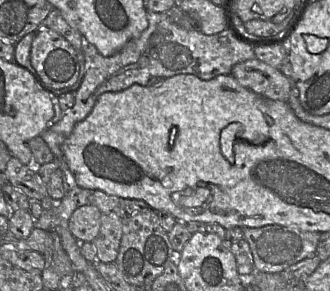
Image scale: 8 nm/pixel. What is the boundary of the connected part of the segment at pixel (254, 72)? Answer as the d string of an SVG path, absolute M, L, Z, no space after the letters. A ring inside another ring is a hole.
M257 58L237 63L230 74L241 86L264 98L287 102L290 97L292 81L279 68Z

